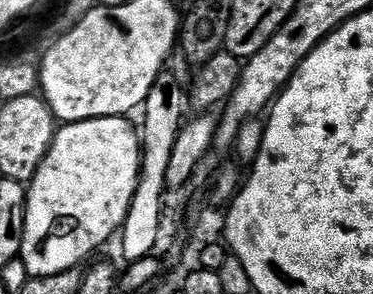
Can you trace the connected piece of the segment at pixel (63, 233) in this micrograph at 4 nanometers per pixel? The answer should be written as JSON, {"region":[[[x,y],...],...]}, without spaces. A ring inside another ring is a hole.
{"region":[[[116,115],[115,117],[103,117],[91,121],[79,121],[78,123],[67,123],[57,128],[57,134],[53,137],[53,144],[49,147],[47,157],[41,162],[41,167],[35,173],[35,177],[27,185],[27,221],[23,229],[23,245],[19,258],[24,261],[30,276],[47,278],[53,274],[63,273],[65,270],[77,269],[80,263],[88,257],[92,251],[97,251],[109,238],[116,236],[125,223],[127,213],[131,209],[131,201],[135,197],[137,181],[141,177],[141,140],[136,126],[129,124],[128,118]]]}

